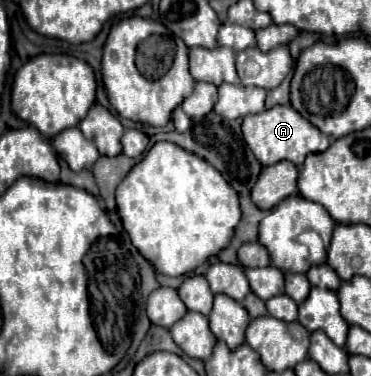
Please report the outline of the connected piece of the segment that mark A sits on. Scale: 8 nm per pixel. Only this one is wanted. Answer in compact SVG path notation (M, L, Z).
M275 106L259 114L249 114L243 118L241 128L247 146L261 162L261 166L277 164L277 160L289 160L301 166L307 154L325 152L325 148L329 148L331 144L331 138L323 132L317 132L317 128L313 128L313 124L309 124L309 120L305 120L293 106Z

